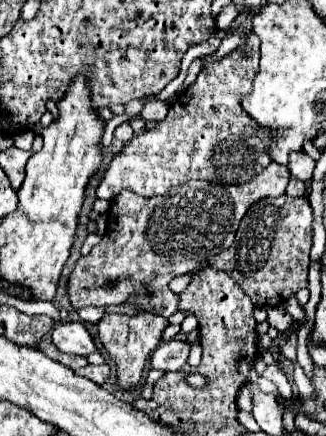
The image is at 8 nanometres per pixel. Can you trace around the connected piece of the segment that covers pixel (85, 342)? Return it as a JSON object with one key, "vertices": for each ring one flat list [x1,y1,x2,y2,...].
{"vertices":[[62,322,56,324,52,330,52,342,60,352,66,354,78,354,78,356,90,356,98,352,98,346,94,344,94,338,84,328,82,322]]}

